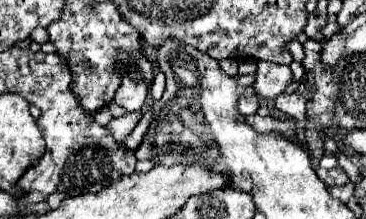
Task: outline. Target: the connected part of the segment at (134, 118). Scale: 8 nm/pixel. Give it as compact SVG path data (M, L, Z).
M136 111L136 113L126 113L124 117L112 119L112 121L108 123L108 129L114 133L114 139L122 143L122 141L130 135L130 131L138 125L140 117L142 117L142 113L140 113L140 111Z

